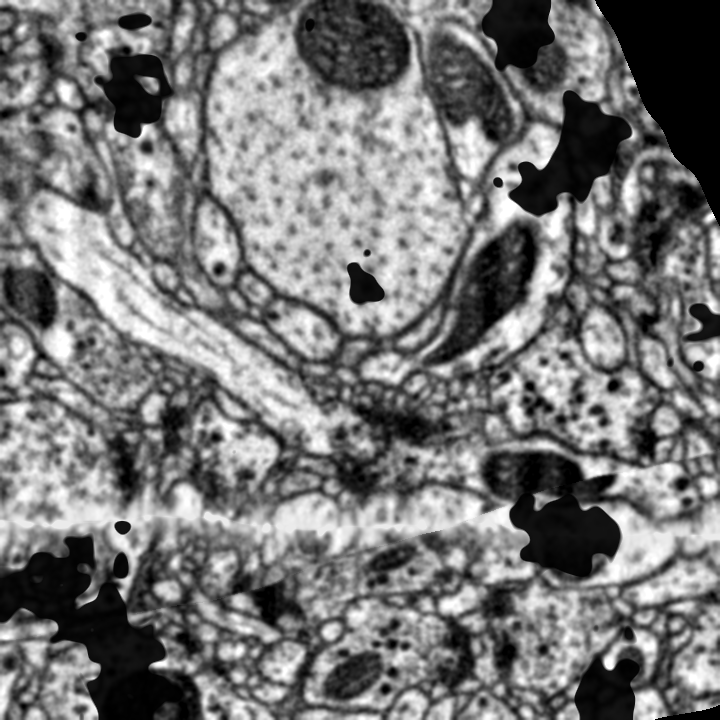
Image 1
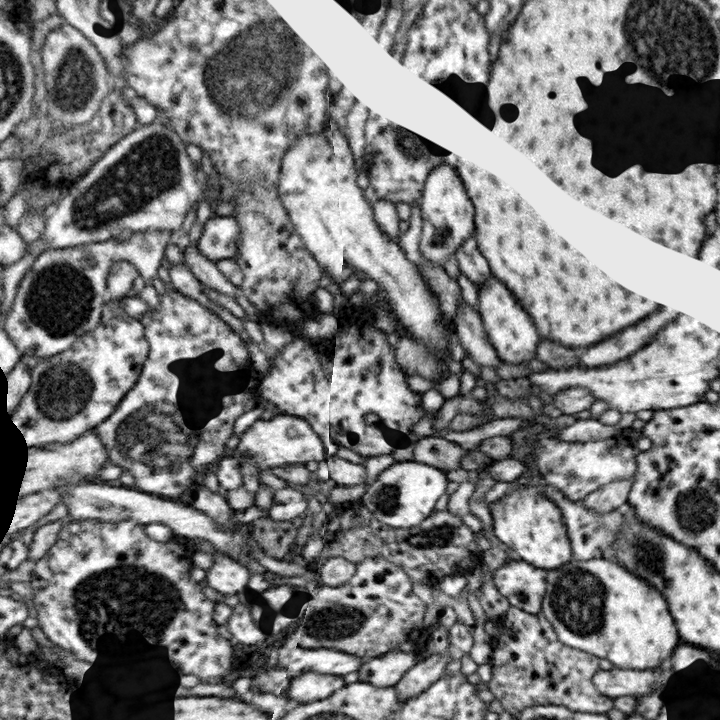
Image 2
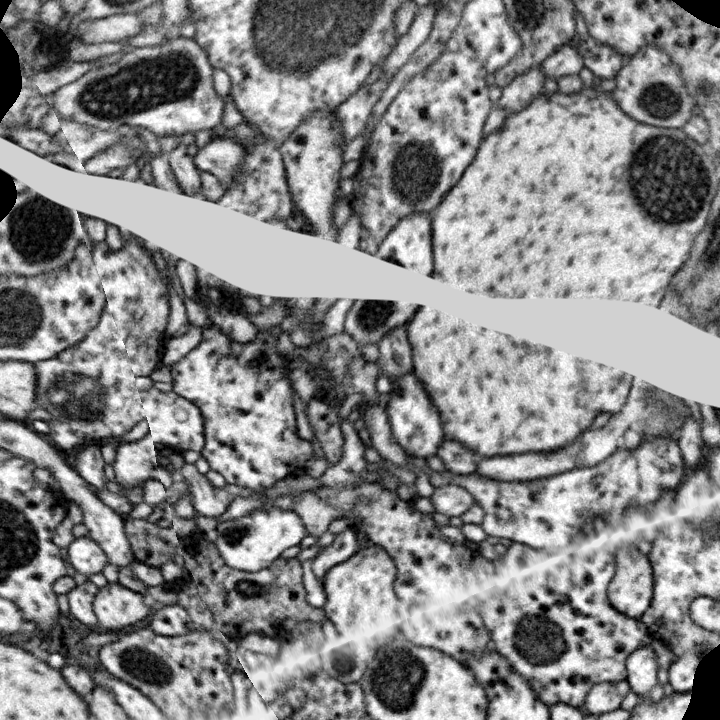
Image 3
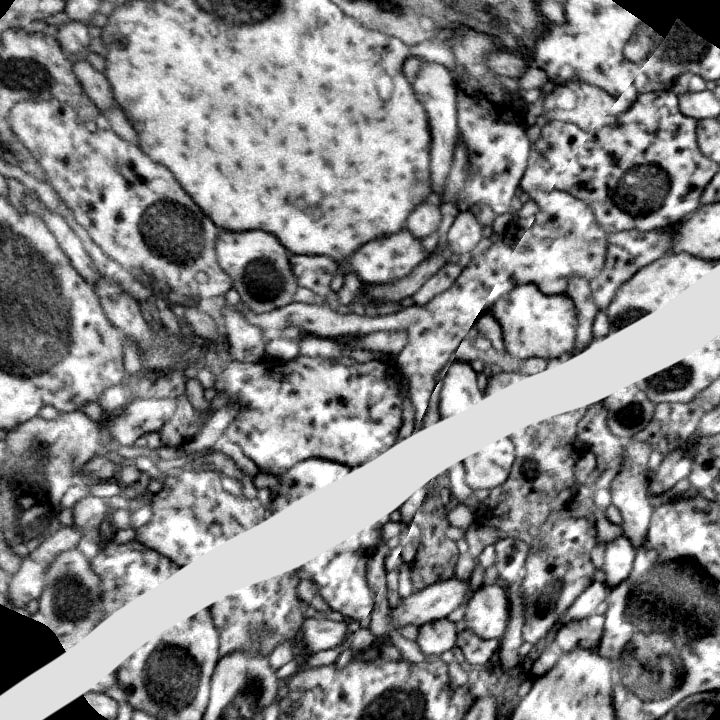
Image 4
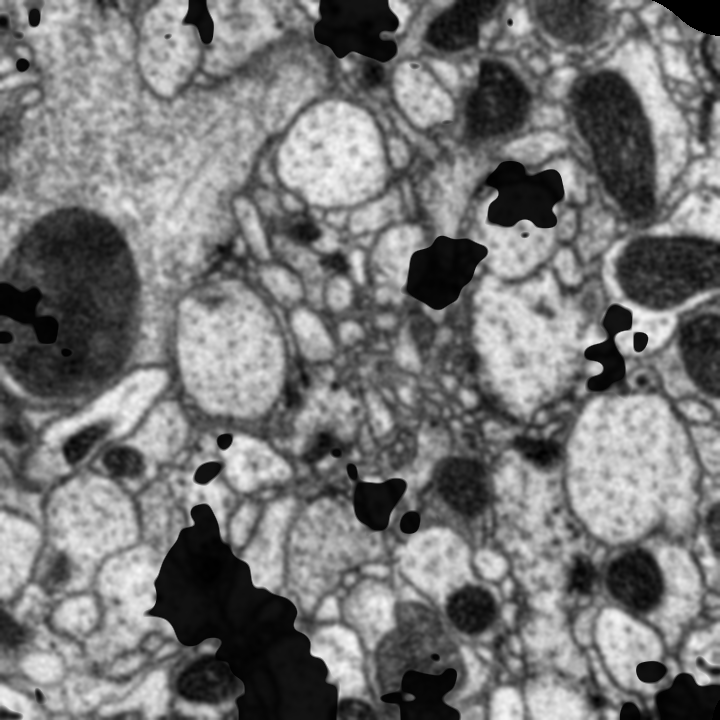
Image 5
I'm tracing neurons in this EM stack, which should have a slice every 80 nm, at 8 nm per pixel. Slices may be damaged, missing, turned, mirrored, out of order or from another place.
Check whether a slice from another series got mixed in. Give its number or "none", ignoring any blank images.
5

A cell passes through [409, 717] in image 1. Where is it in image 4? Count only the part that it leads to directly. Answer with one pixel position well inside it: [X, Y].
[620, 555]

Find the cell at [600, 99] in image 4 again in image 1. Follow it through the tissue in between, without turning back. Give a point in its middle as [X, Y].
[601, 333]

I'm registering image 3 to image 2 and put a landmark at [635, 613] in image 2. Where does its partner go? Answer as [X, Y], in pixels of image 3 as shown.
[456, 705]

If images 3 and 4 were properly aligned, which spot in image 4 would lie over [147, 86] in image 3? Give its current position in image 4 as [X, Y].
[28, 481]

